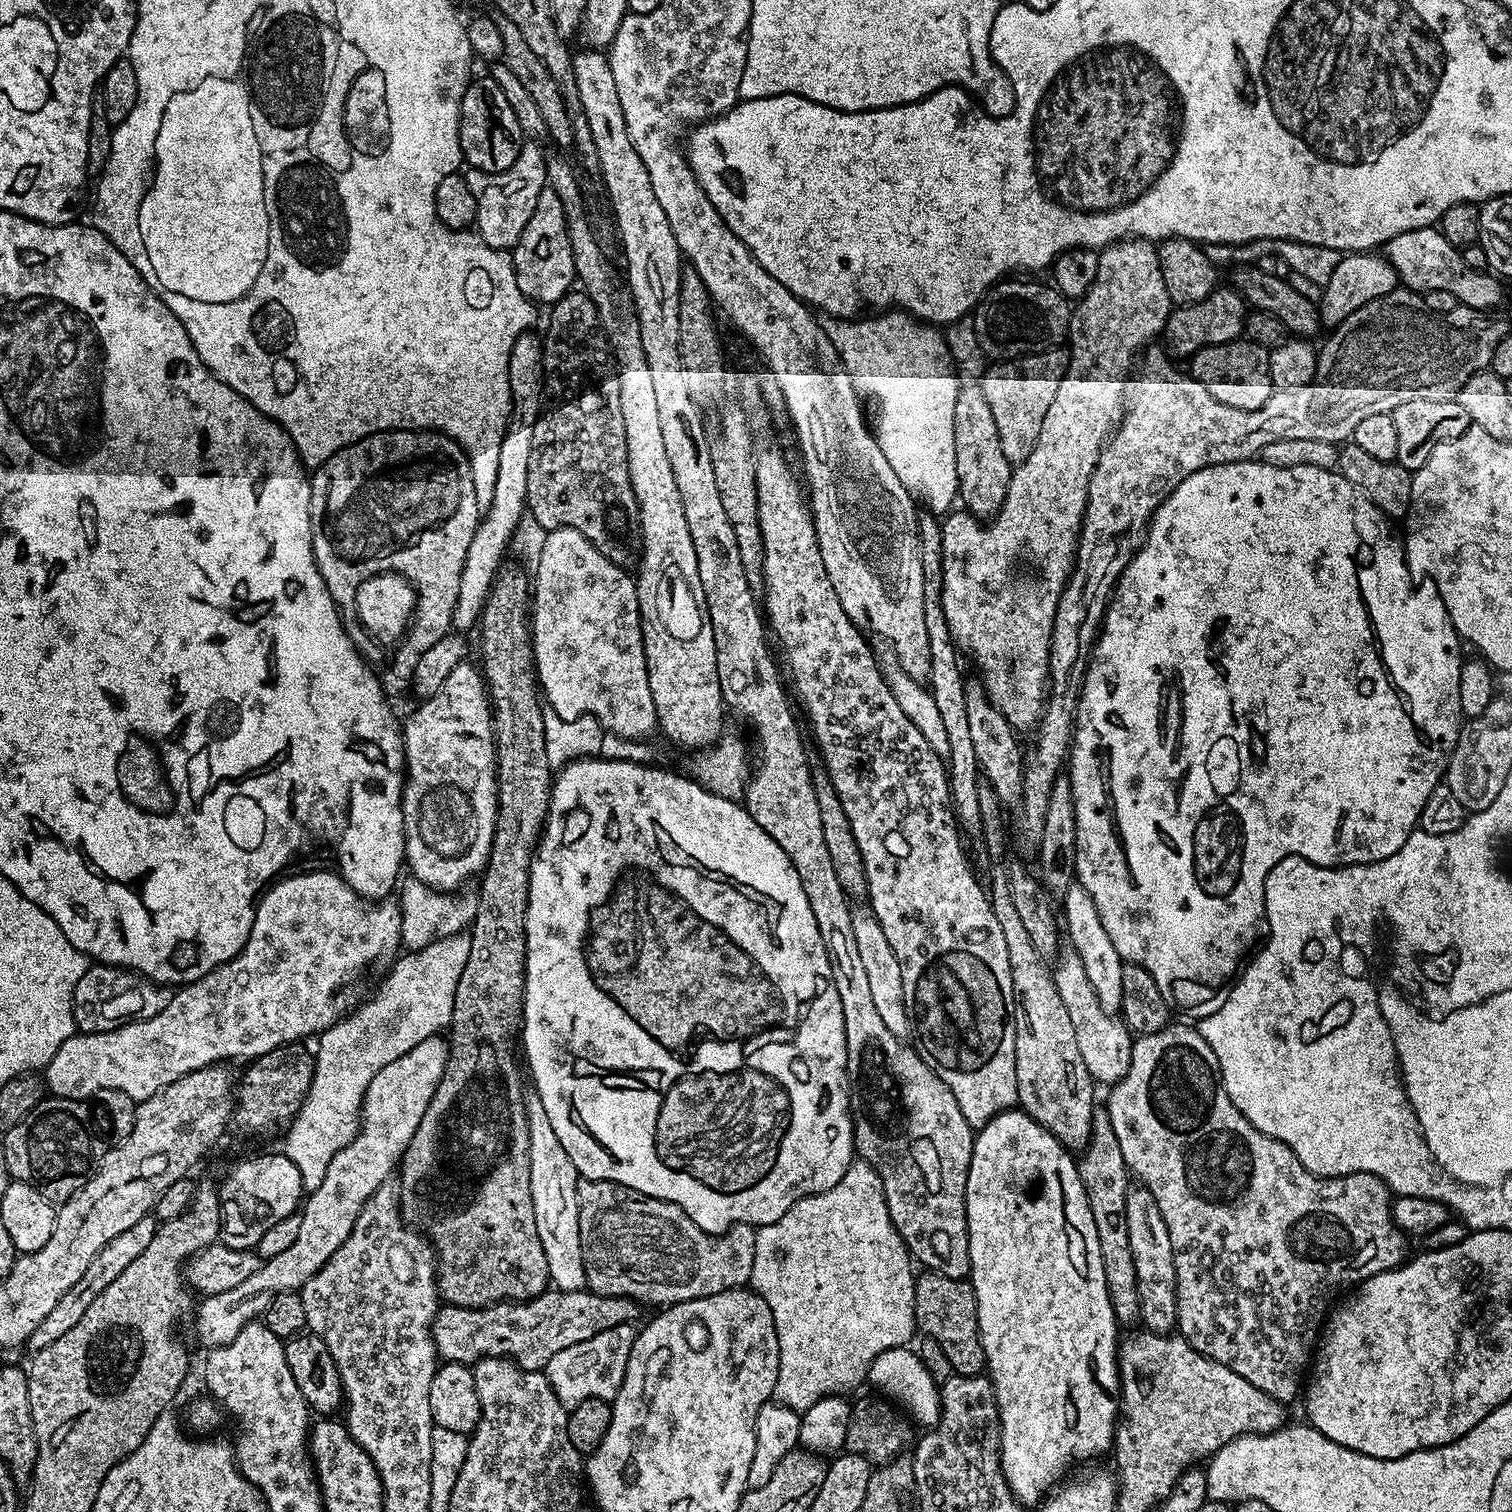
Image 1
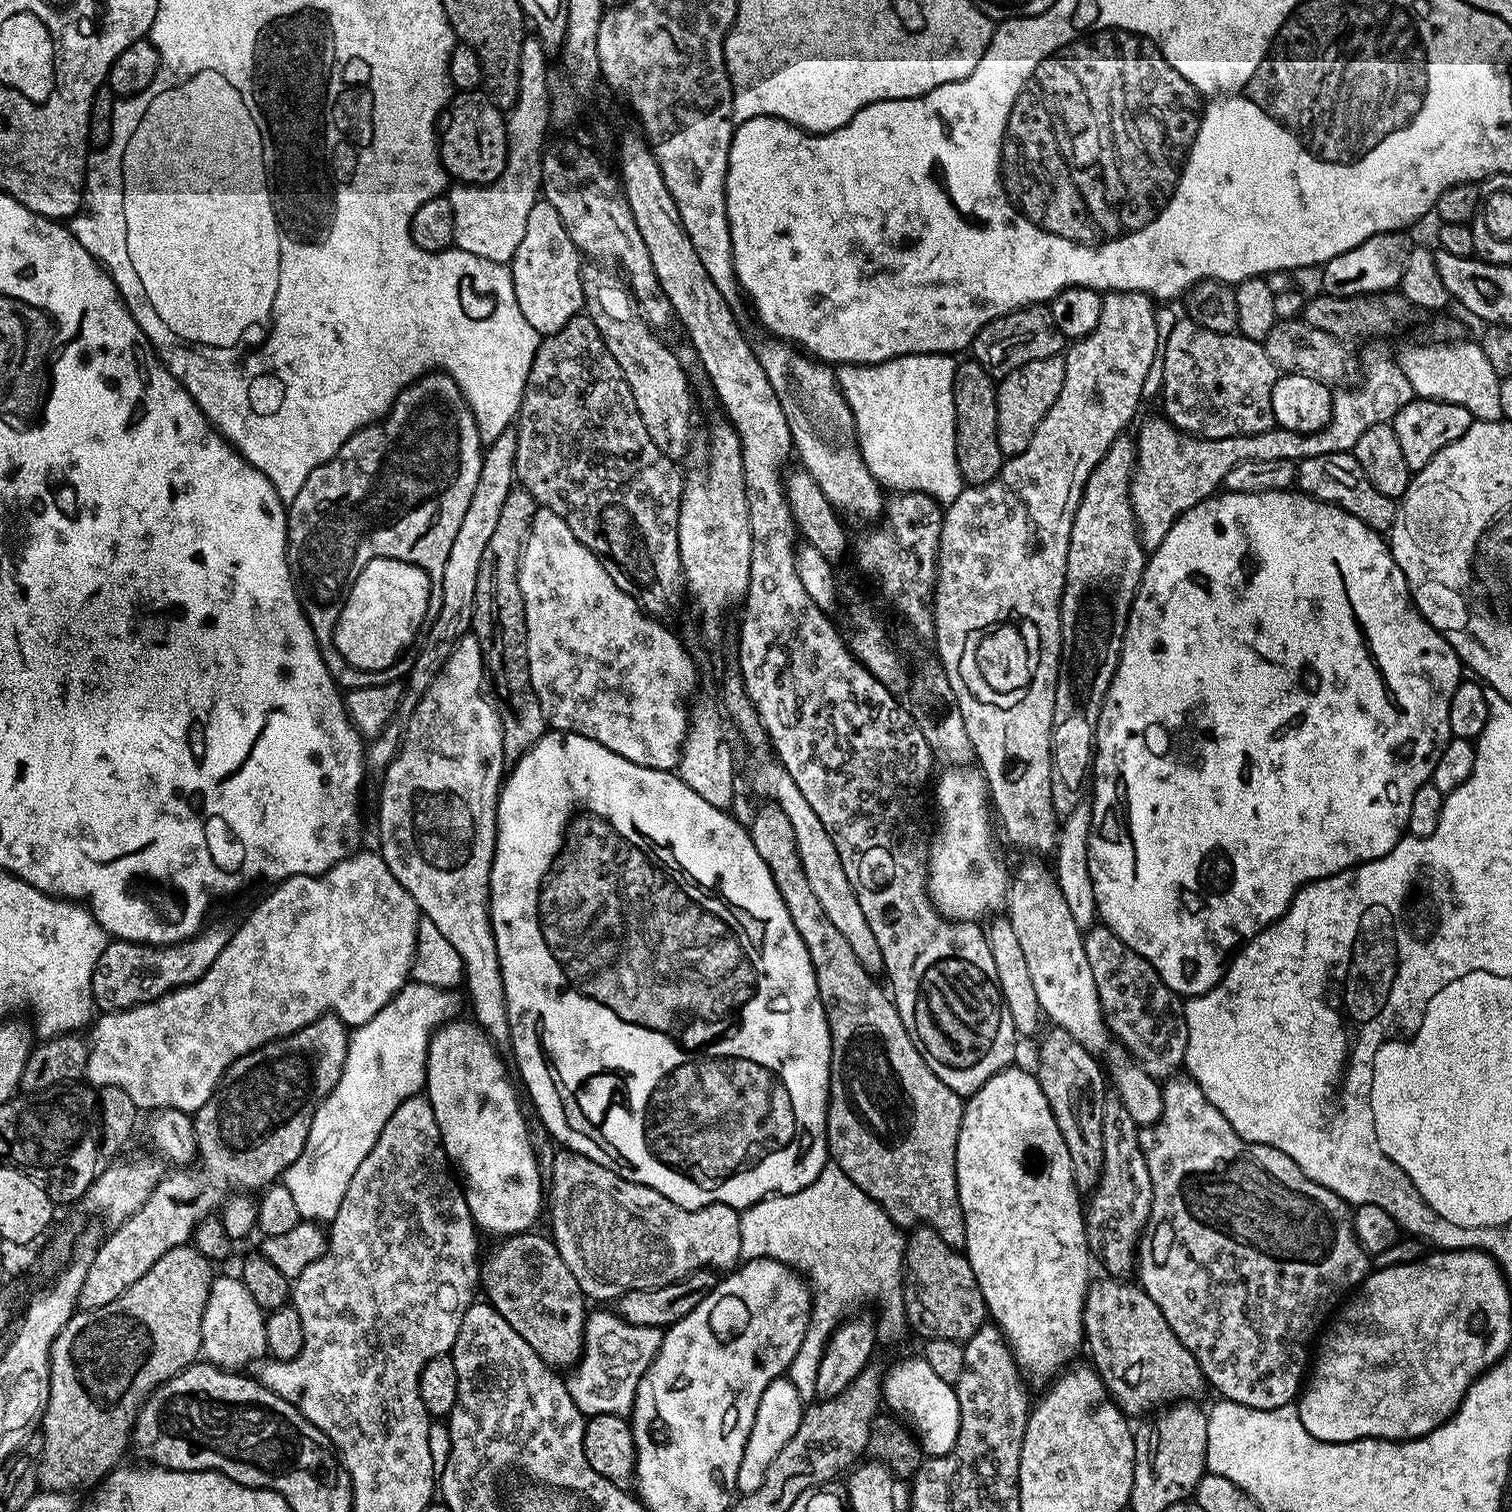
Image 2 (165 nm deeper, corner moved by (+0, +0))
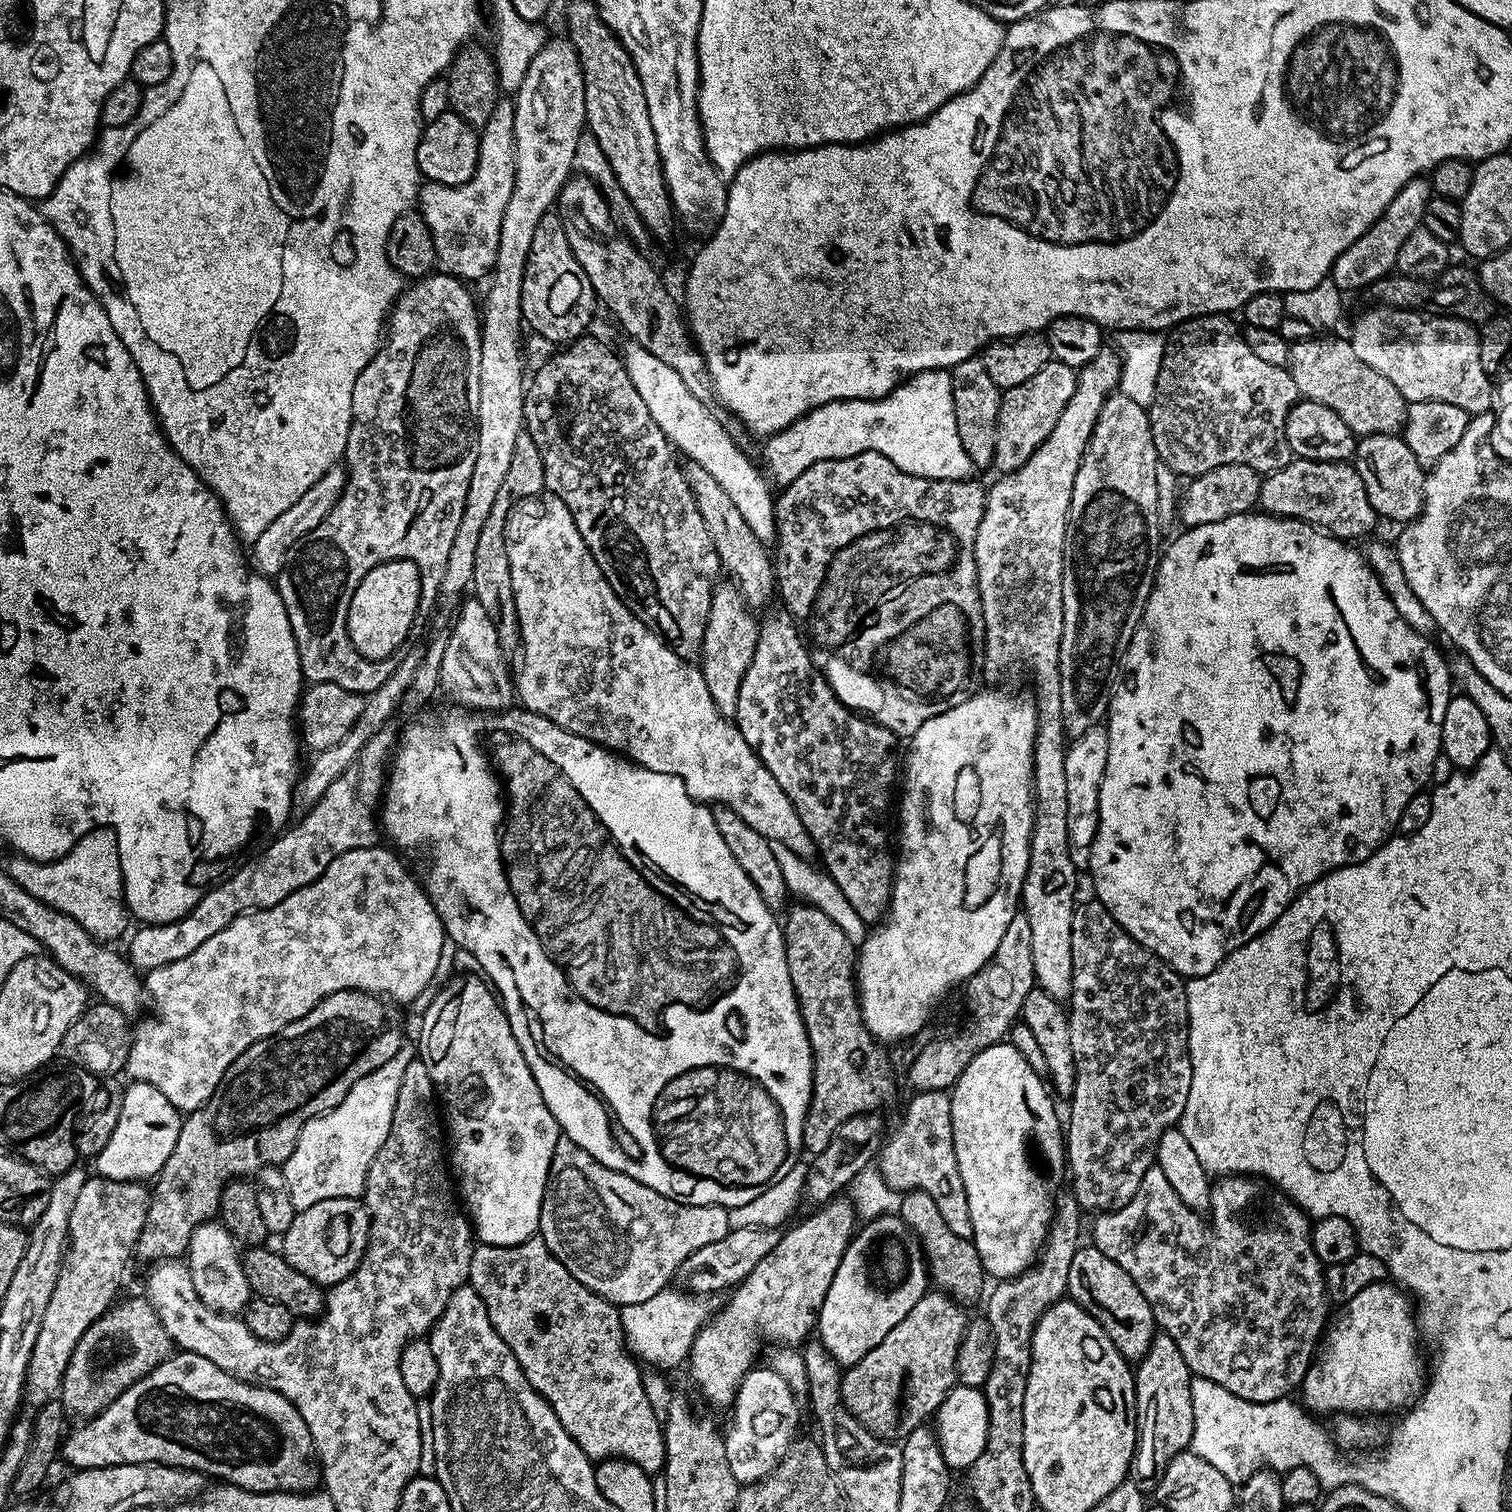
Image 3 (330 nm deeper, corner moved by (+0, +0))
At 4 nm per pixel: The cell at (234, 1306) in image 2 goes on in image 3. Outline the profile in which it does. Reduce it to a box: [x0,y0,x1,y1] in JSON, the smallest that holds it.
[186,1223,253,1313]

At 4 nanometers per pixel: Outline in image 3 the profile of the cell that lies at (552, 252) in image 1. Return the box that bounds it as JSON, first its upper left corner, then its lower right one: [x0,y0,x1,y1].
[521,215,596,344]

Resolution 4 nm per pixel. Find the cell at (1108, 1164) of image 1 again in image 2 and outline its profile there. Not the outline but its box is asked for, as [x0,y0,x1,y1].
[1034,1026,1108,1196]

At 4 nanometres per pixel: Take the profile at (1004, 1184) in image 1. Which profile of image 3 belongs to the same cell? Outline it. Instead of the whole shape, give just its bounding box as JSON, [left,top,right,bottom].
[950,1042,1066,1280]

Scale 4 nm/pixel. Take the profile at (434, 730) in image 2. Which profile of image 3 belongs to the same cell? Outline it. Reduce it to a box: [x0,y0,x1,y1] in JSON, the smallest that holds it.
[440,598,514,714]

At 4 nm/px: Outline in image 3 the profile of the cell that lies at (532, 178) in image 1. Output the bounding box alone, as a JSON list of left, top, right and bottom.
[418,98,516,282]

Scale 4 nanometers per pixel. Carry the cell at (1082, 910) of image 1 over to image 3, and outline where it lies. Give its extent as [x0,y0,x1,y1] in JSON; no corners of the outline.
[1064,723,1110,870]

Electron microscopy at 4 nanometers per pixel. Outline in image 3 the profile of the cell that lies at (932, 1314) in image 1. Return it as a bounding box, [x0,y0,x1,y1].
[898,1191,986,1306]

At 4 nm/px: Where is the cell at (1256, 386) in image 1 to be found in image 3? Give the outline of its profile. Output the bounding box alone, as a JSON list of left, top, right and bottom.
[1147,314,1301,478]

